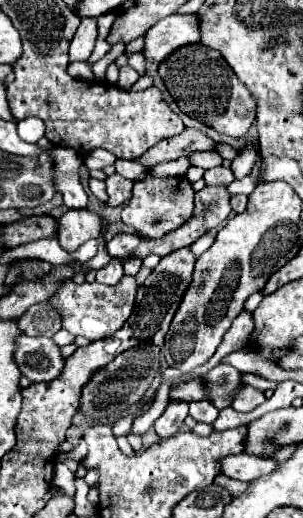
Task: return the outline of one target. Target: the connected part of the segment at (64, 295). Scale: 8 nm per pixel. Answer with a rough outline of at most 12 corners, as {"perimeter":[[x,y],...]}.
{"perimeter":[[135,277],[65,281],[51,297],[63,329],[91,341],[129,319]]}

